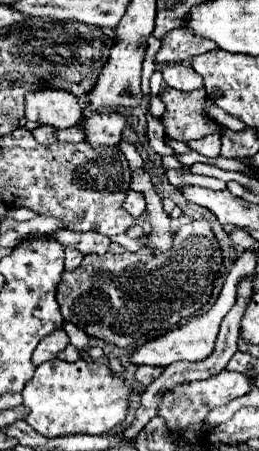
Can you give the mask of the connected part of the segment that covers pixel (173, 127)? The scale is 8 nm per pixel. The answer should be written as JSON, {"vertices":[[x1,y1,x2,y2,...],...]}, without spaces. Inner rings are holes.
{"vertices":[[167,88,163,92,165,102,165,114,161,118,161,124,165,126,165,134,173,140,199,140,211,132,219,134,217,124,205,116,205,90,193,90,193,92,179,92,173,88]]}

